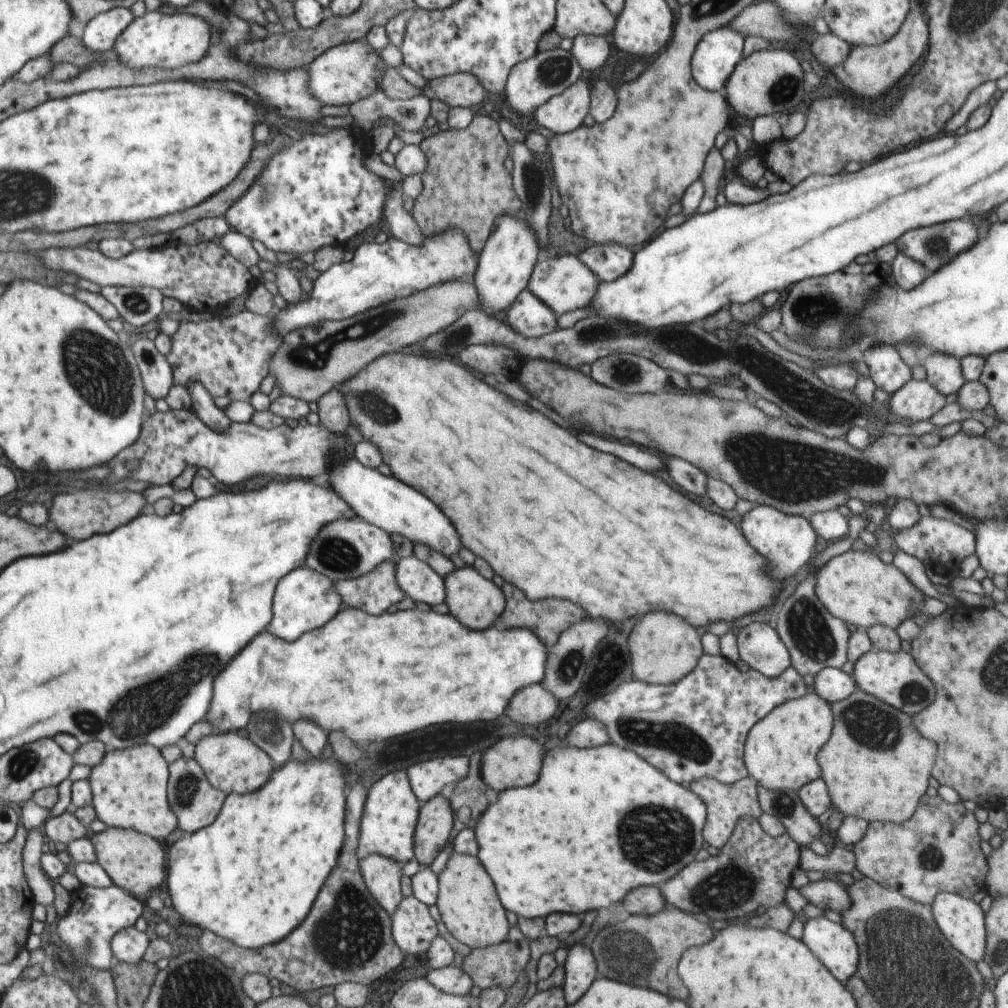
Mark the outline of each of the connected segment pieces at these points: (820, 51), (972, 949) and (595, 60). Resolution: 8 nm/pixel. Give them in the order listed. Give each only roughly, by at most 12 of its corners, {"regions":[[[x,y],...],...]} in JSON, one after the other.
{"regions":[[[828,31],[809,45],[813,62],[830,68],[852,48]],[[938,893],[936,926],[970,961],[986,946],[985,912],[972,899]],[[579,36],[571,53],[584,70],[602,68],[612,52],[604,37]]]}

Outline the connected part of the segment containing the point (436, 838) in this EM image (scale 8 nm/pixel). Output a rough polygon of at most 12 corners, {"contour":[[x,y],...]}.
{"contour":[[441,795],[421,807],[413,857],[422,868],[448,844],[455,816]]}

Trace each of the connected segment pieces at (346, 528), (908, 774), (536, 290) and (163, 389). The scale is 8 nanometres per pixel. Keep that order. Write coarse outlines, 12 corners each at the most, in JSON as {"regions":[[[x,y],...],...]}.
{"regions":[[[340,520],[312,542],[306,566],[334,581],[398,560],[384,530]],[[856,690],[817,754],[833,809],[901,825],[937,744]],[[563,255],[538,260],[527,288],[559,317],[590,305],[599,278]],[[147,337],[133,350],[146,392],[166,398],[175,384],[167,358]]]}

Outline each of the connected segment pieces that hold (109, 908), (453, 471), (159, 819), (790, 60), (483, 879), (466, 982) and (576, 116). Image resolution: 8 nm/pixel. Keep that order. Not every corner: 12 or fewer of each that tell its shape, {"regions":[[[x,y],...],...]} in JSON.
{"regions":[[[116,885],[71,892],[56,918],[82,966],[113,969],[111,938],[144,906]],[[450,360],[352,424],[529,601],[695,629],[786,582],[726,517]],[[106,751],[88,780],[97,818],[157,841],[176,828],[168,764]],[[790,50],[743,57],[725,101],[754,120],[800,102],[802,68]],[[454,853],[438,876],[437,907],[470,948],[511,929],[477,856]],[[454,964],[430,970],[425,979],[438,990],[470,995],[470,976]],[[578,79],[538,107],[530,124],[556,135],[582,127],[591,84]]]}

